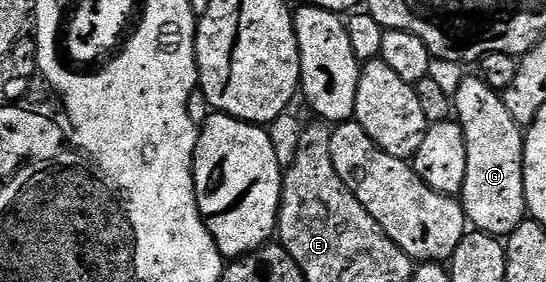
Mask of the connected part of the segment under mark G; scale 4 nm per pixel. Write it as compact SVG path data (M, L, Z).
M467 76L459 84L459 92L452 95L455 120L463 128L467 144L467 176L459 201L465 210L468 225L474 231L494 236L508 236L518 224L526 221L525 208L525 134L523 128L507 112L504 97L490 88L479 76Z

